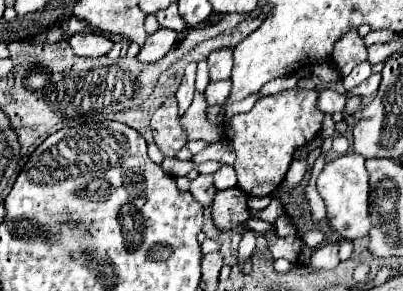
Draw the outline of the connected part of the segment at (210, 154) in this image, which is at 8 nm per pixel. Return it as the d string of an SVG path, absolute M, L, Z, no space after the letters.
M221 139L217 143L211 143L207 145L199 155L193 155L191 163L193 165L201 165L205 161L221 161L221 163L227 163L227 165L233 165L235 161L235 153L233 153L233 147L229 141Z

